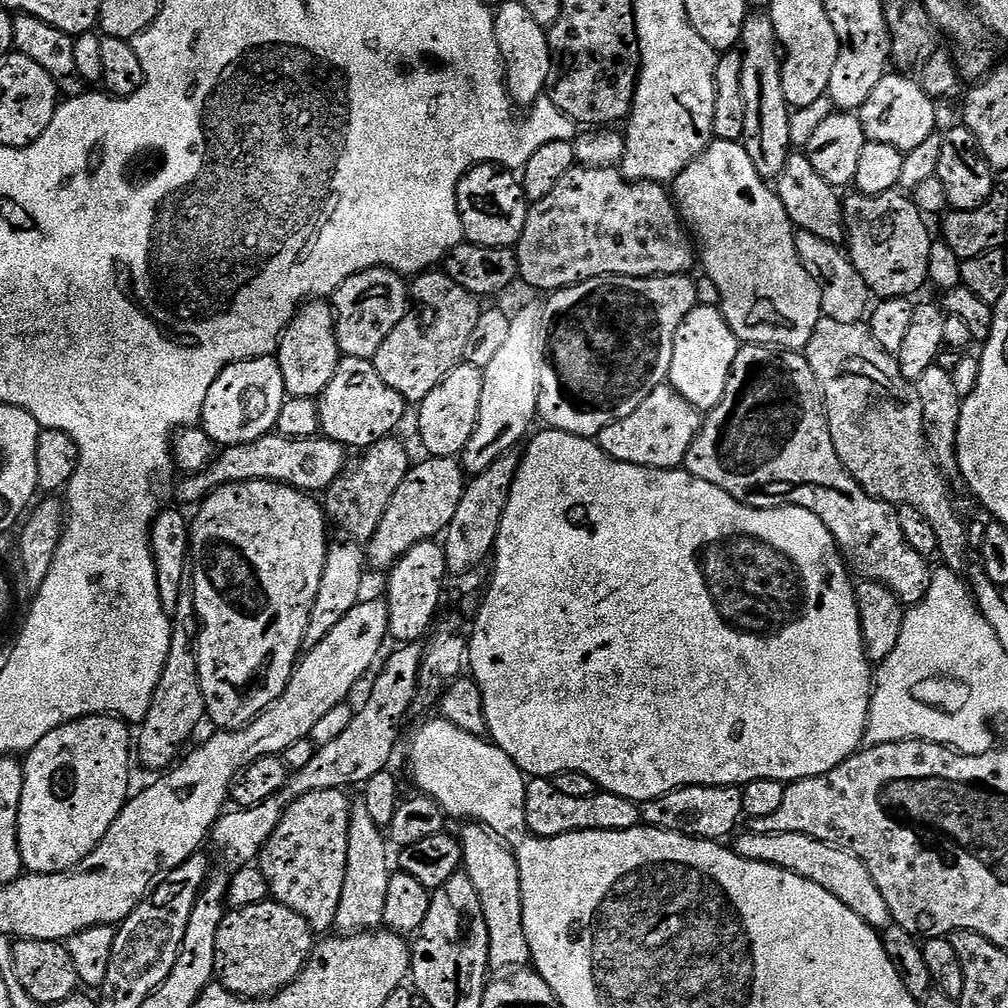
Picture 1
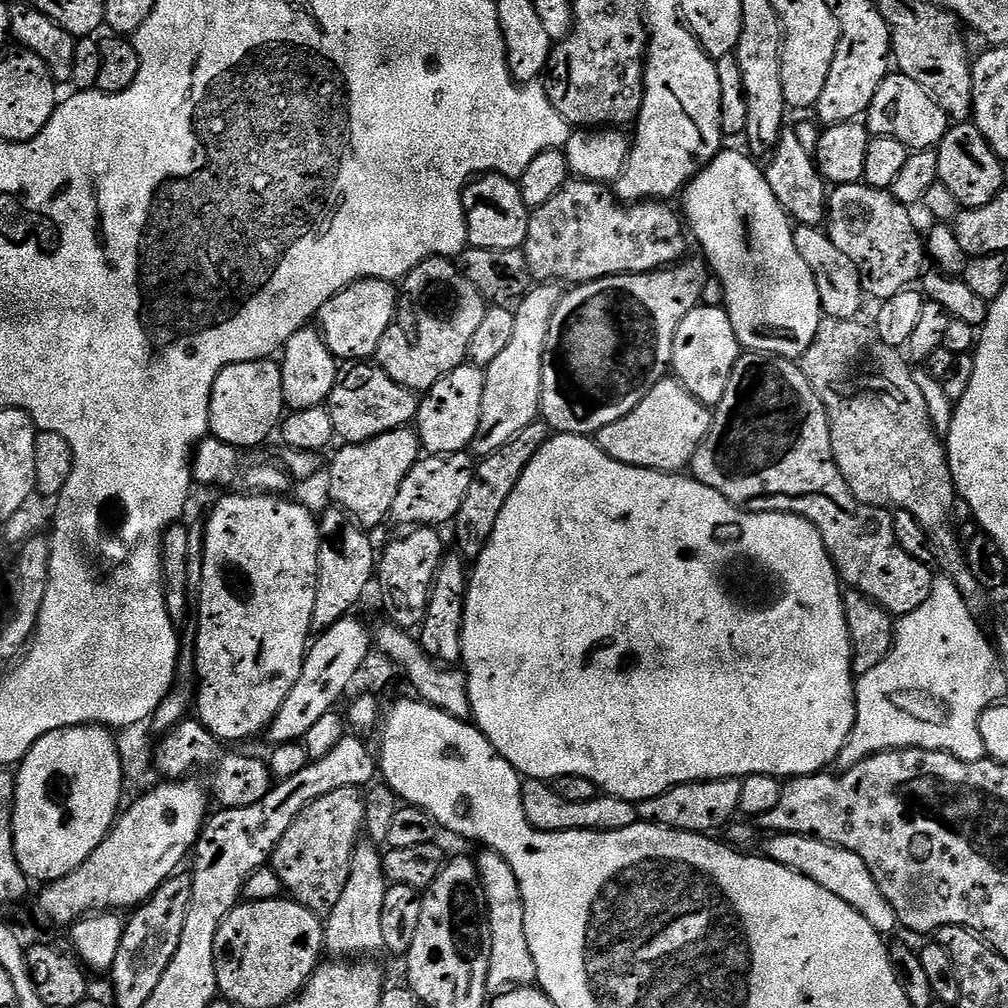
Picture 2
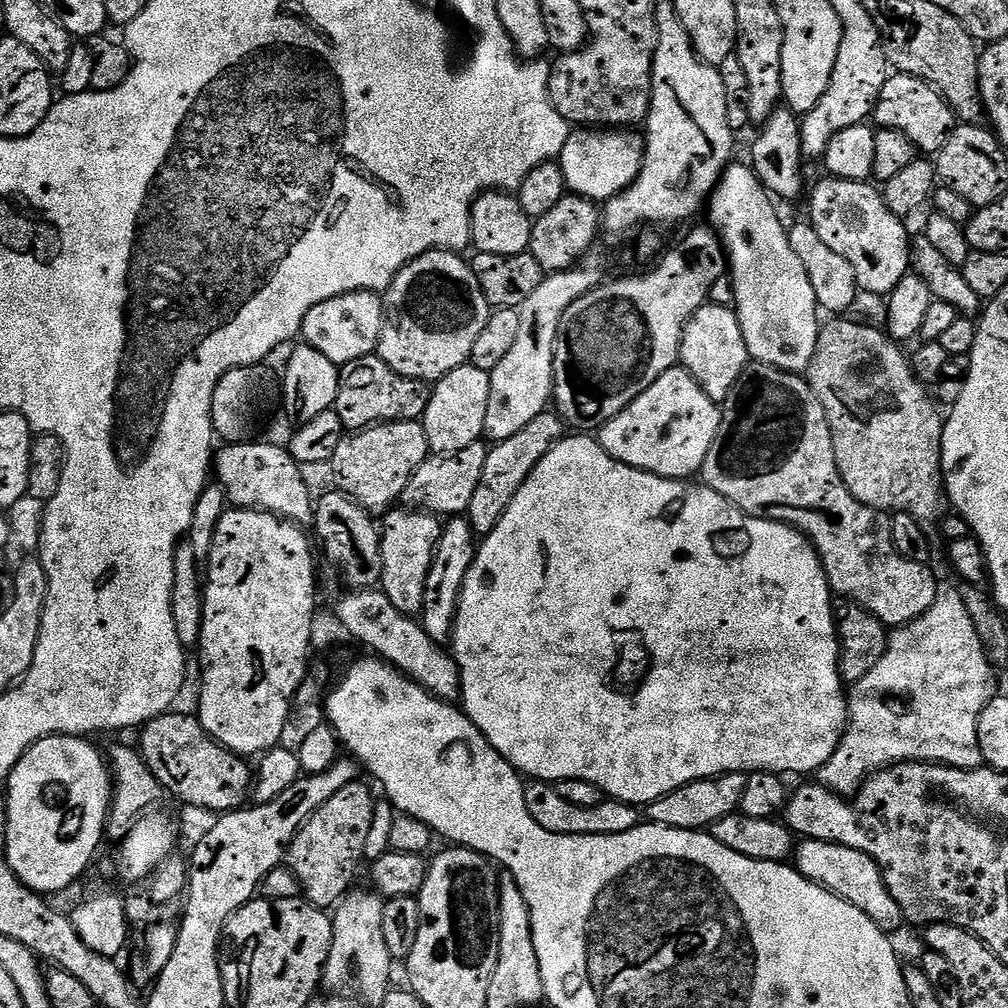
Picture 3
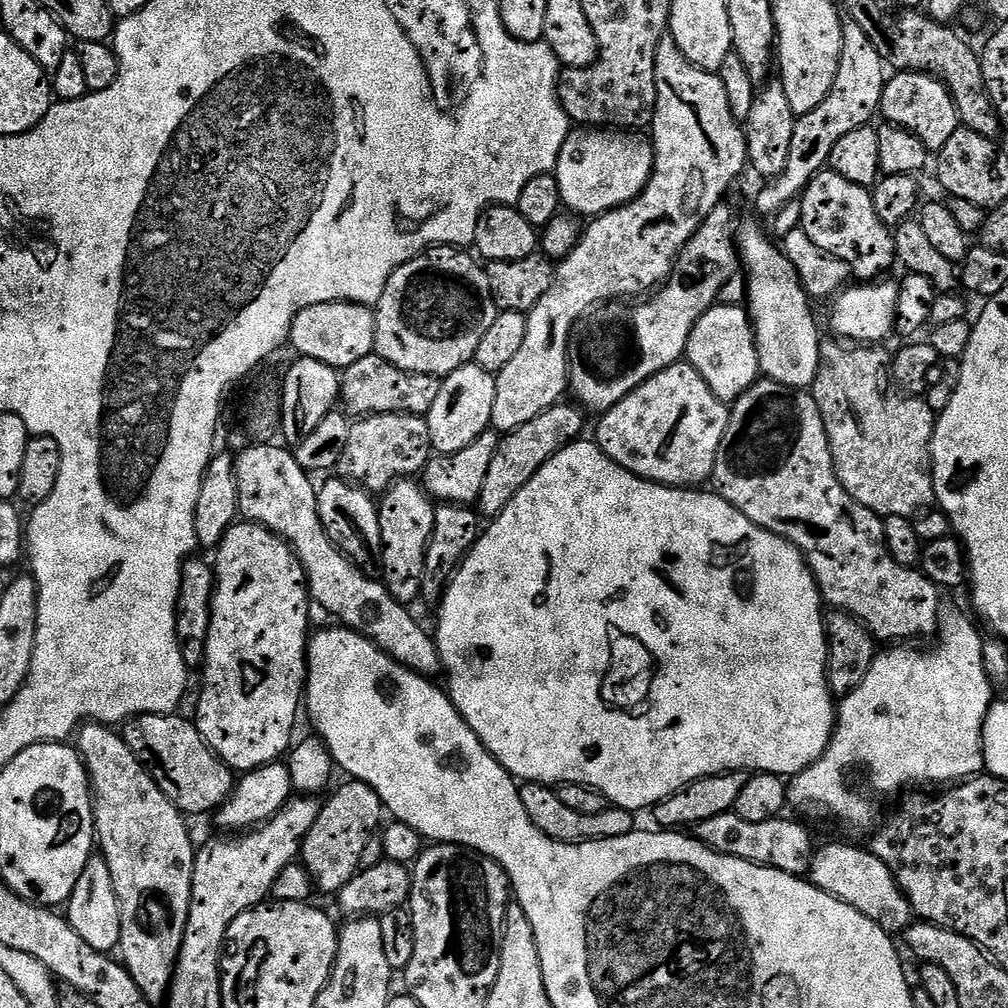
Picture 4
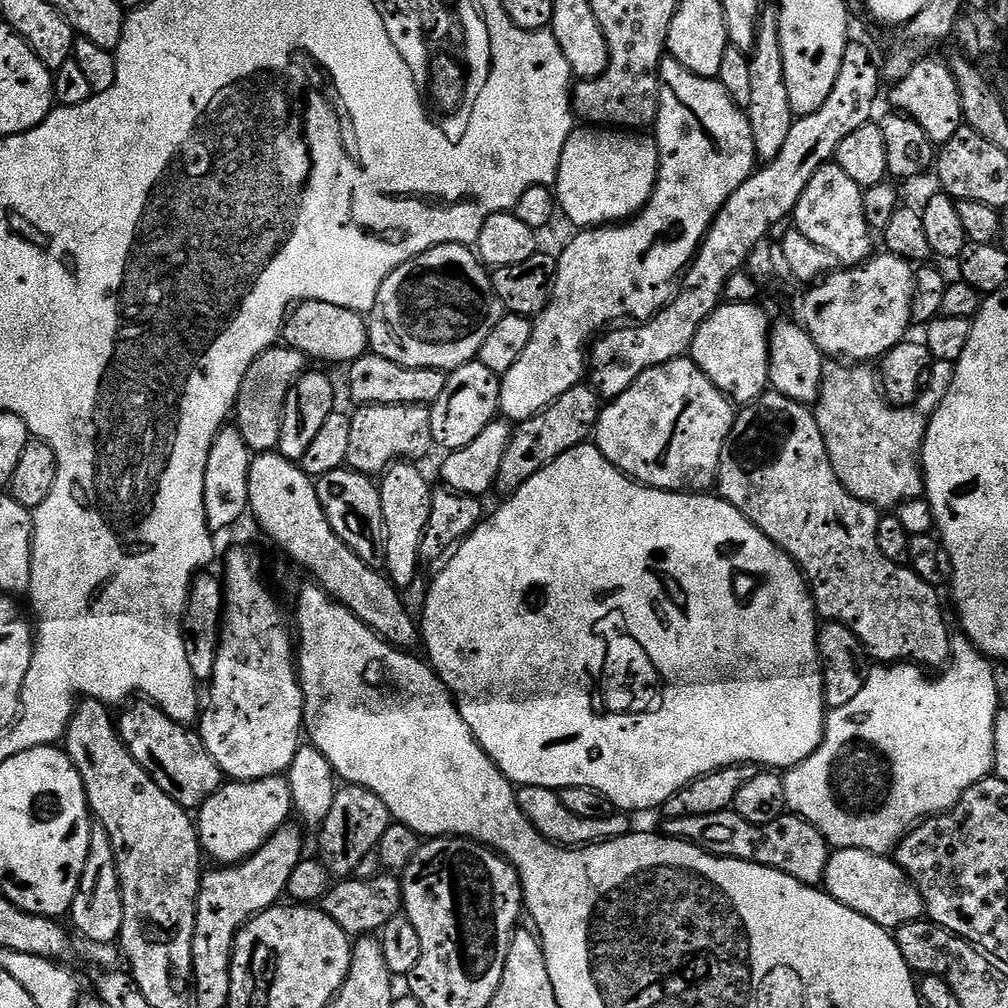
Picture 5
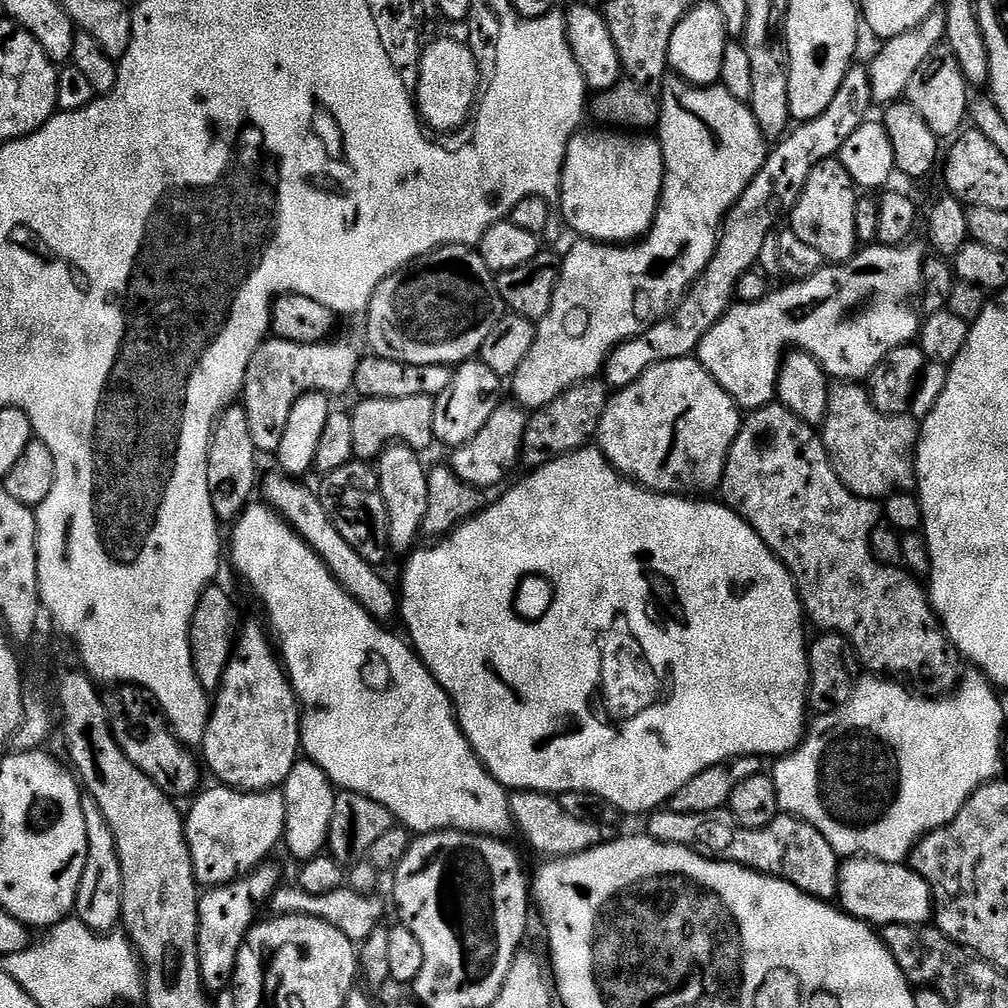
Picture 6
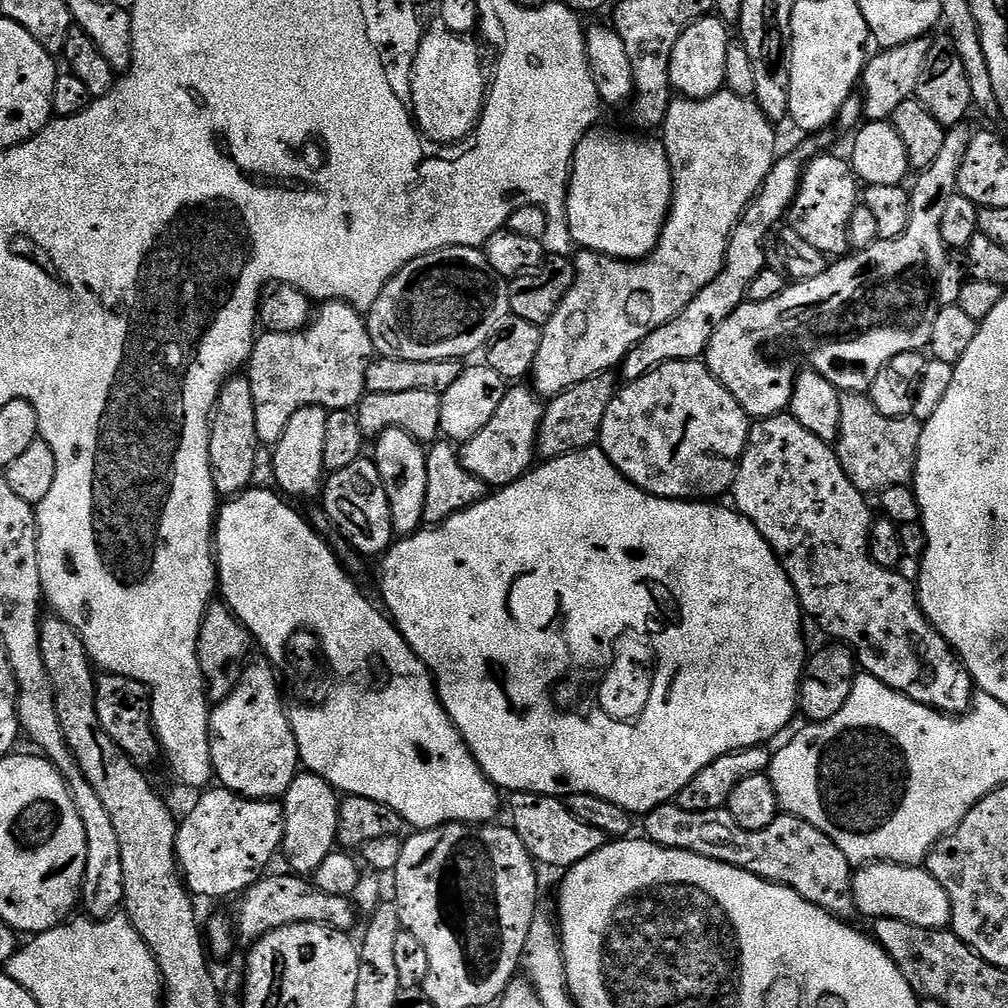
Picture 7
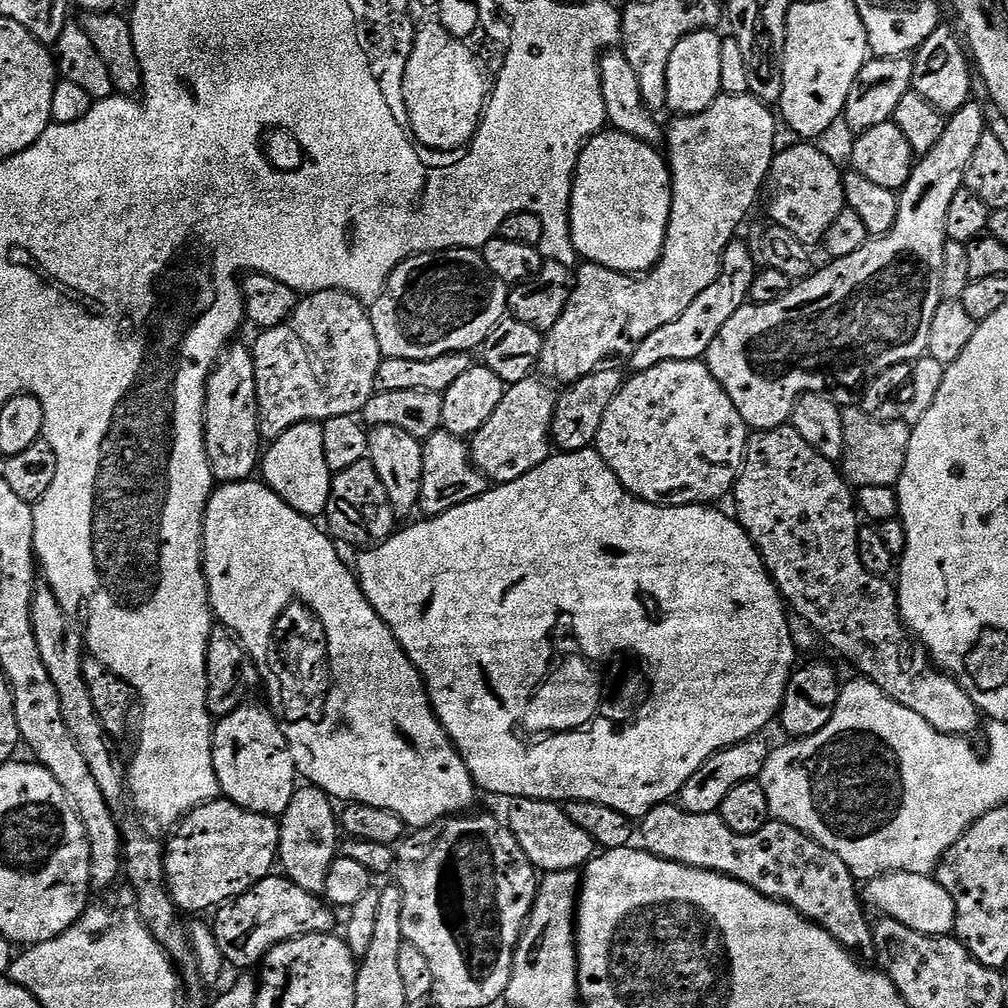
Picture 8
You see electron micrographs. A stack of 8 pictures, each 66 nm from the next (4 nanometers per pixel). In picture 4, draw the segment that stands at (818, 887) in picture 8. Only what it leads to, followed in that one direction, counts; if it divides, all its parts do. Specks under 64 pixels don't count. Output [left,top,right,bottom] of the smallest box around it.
[694,810,817,878]

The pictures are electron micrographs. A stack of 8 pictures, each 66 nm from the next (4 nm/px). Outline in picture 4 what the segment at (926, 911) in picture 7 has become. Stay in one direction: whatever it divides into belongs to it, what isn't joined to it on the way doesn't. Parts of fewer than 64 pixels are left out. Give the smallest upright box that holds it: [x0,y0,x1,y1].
[810,844,913,934]

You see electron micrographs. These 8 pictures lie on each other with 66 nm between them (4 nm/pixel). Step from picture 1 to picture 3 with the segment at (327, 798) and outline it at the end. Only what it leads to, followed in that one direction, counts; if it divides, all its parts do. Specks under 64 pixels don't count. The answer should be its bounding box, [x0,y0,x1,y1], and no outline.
[286,782,377,909]

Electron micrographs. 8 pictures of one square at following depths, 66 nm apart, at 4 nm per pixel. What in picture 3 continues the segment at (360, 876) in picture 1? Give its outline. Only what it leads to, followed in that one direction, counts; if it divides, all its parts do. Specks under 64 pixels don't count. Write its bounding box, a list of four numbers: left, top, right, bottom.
[323,891,394,1006]

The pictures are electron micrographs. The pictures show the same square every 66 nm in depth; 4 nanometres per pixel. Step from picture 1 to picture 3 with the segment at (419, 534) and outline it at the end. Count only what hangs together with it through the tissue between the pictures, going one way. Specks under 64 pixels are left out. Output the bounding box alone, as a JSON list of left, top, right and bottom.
[403,442,488,518]

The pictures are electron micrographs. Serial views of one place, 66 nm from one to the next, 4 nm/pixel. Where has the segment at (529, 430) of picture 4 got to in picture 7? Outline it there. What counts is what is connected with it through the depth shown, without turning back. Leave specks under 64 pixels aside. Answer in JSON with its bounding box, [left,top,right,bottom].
[536,374,618,461]

